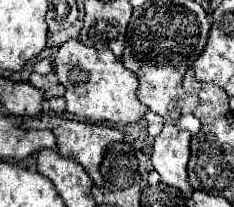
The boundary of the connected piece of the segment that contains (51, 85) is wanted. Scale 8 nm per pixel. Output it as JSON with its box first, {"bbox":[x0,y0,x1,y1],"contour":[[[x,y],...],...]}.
{"bbox":[29,73,65,99],"contour":[[[31,73],[31,79],[29,83],[41,91],[45,91],[45,97],[51,99],[51,97],[61,97],[65,95],[65,87],[59,83],[57,75],[55,73],[49,73],[49,75],[39,75],[39,73]]]}

